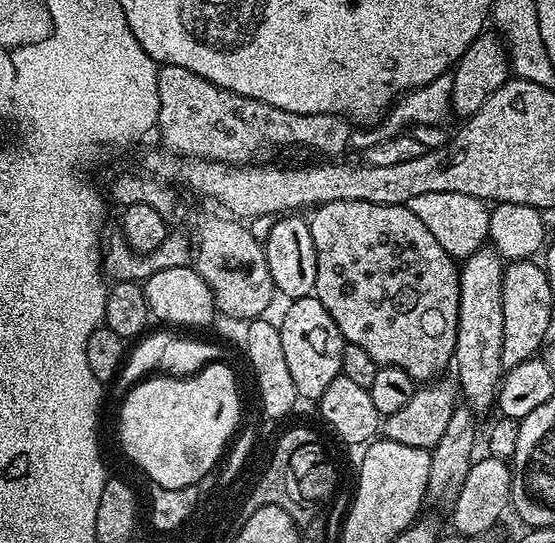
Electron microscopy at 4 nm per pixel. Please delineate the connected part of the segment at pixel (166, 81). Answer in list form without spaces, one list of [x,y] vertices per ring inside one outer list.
[[[183,65],[157,68],[159,113],[156,130],[165,134],[164,146],[189,159],[210,159],[220,163],[249,165],[268,147],[314,147],[321,157],[346,154],[351,134],[350,120],[331,113],[291,113],[234,91],[223,89]]]

